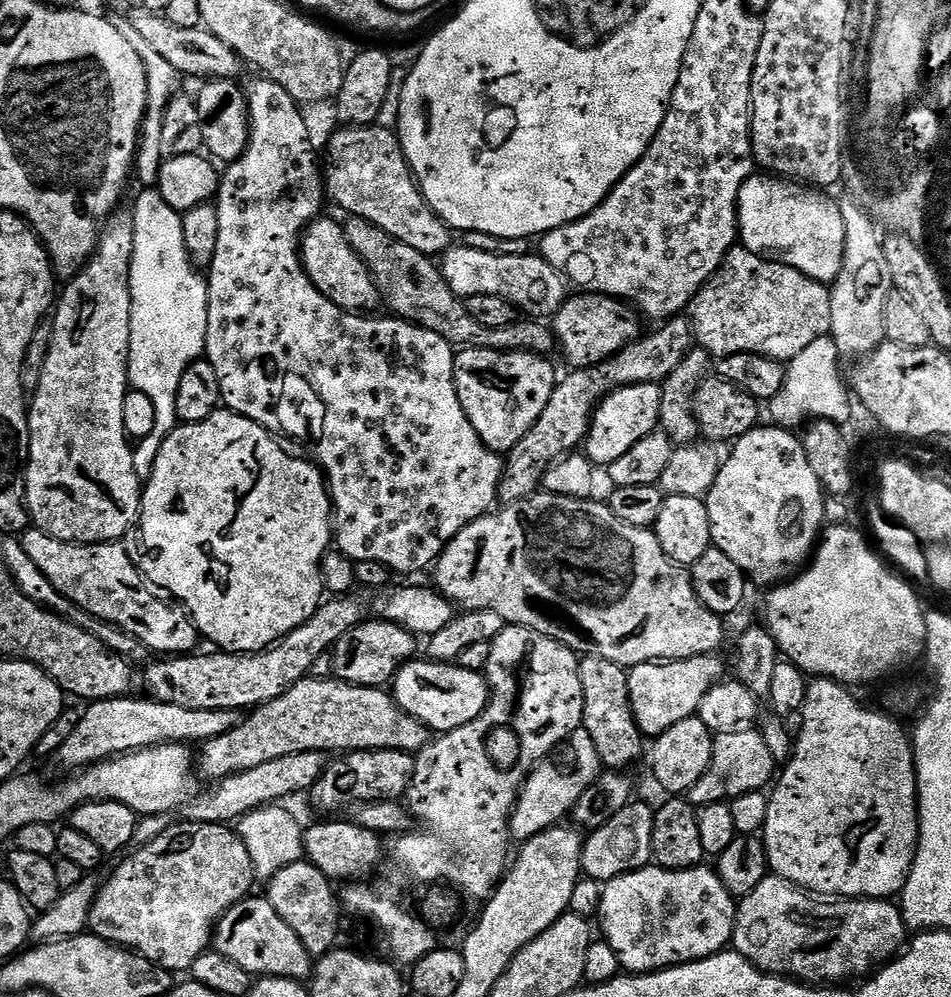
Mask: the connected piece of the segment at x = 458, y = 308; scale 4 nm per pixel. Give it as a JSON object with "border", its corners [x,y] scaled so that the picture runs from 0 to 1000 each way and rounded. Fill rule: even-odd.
{"border":[[[366,217],[361,222],[364,243],[381,259],[387,268],[387,274],[393,279],[400,296],[409,305],[411,312],[420,320],[432,321],[448,331],[456,331],[465,339],[469,339],[476,347],[489,349],[518,349],[529,353],[563,353],[565,357],[575,358],[579,349],[586,348],[585,338],[575,324],[564,319],[547,319],[536,327],[507,327],[507,323],[498,323],[492,314],[492,306],[485,298],[478,297],[467,281],[466,272],[460,262],[448,255],[440,255],[427,243],[419,243],[406,231],[397,231],[385,219]]]}

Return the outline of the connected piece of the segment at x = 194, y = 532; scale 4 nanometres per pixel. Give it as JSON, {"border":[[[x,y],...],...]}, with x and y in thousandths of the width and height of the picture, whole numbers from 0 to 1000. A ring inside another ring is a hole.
{"border":[[[228,411],[221,419],[217,419],[207,425],[189,425],[183,432],[176,434],[171,439],[174,441],[169,443],[168,450],[164,453],[164,462],[160,465],[160,474],[154,477],[154,484],[150,486],[147,494],[147,517],[145,519],[145,534],[147,530],[147,558],[145,554],[145,569],[147,573],[151,575],[151,579],[156,581],[161,588],[167,591],[169,595],[176,596],[182,603],[192,607],[198,617],[202,619],[202,624],[206,627],[206,631],[209,632],[211,639],[213,639],[218,645],[219,642],[223,645],[220,647],[226,648],[228,651],[237,654],[275,654],[280,650],[285,650],[286,647],[291,645],[295,640],[304,638],[309,632],[313,632],[313,628],[318,628],[318,624],[322,624],[326,621],[327,618],[336,611],[336,607],[343,598],[341,585],[339,584],[336,565],[341,557],[347,553],[351,546],[351,511],[349,509],[347,490],[341,480],[340,472],[338,472],[327,460],[324,460],[325,462],[310,461],[310,459],[293,445],[295,442],[291,440],[287,434],[283,433],[281,429],[277,429],[271,423],[267,423],[263,419],[251,417],[249,413]]]}

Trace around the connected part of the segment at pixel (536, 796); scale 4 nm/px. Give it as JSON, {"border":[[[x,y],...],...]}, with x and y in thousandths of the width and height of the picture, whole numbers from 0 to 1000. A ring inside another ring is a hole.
{"border":[[[612,732],[605,734],[599,740],[601,754],[606,757],[606,771],[603,774],[592,774],[589,770],[584,770],[580,764],[569,764],[555,775],[555,783],[547,792],[547,798],[543,801],[543,811],[538,814],[536,823],[536,835],[539,840],[544,839],[544,844],[556,843],[558,839],[564,839],[575,830],[588,827],[592,818],[596,819],[600,815],[603,808],[610,802],[610,797],[616,793],[629,777],[629,763],[625,752],[625,743],[620,736]]]}

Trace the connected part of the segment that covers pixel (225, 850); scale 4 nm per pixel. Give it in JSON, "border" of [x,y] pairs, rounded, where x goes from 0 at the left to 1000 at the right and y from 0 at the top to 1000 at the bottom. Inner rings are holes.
{"border":[[[182,825],[179,834],[158,846],[144,850],[144,855],[115,883],[104,888],[97,919],[93,922],[96,938],[142,953],[182,977],[197,976],[207,961],[220,954],[231,922],[250,904],[258,902],[267,888],[265,862],[251,834],[234,826],[188,825]]]}

